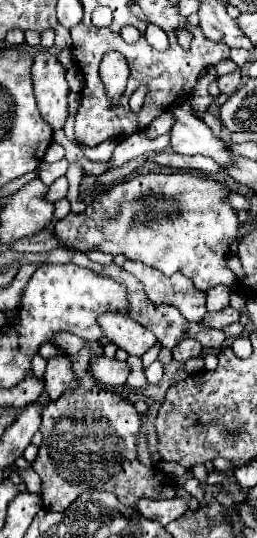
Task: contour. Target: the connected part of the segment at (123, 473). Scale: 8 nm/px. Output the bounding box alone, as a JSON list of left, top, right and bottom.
[32,334,174,512]

